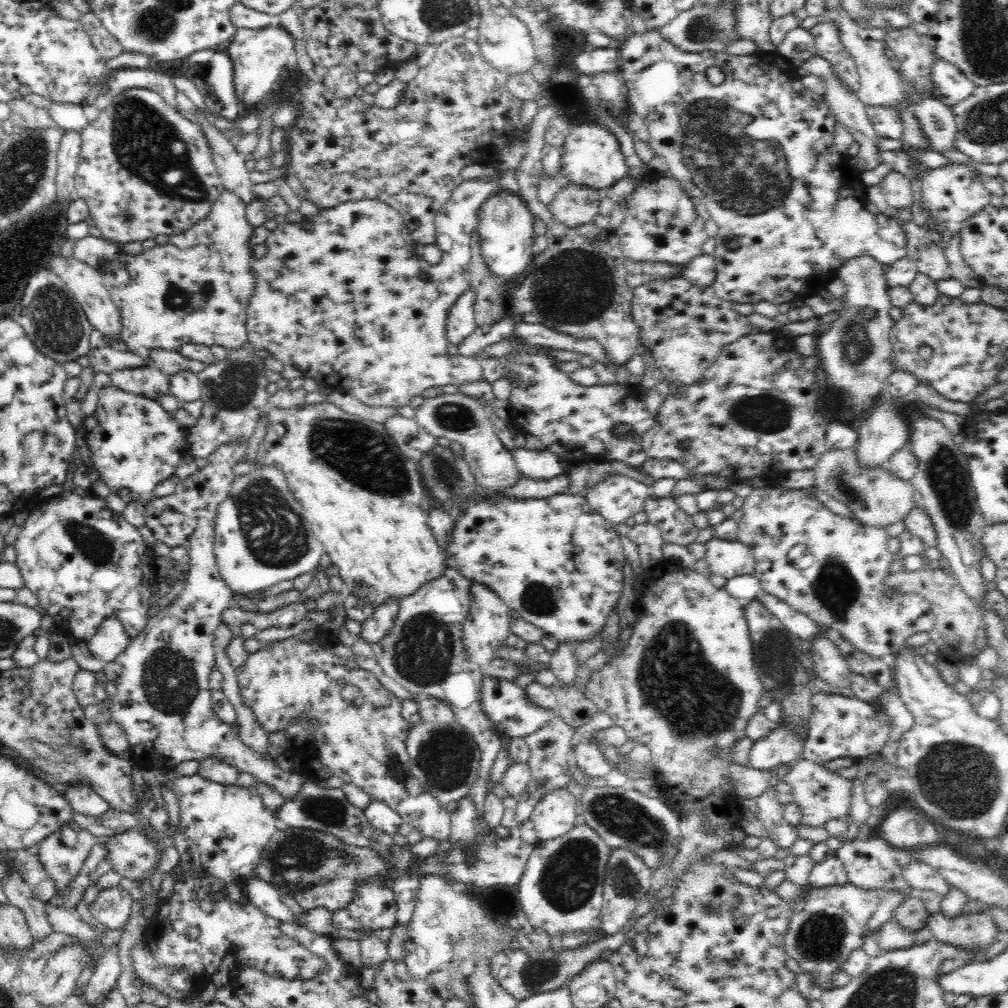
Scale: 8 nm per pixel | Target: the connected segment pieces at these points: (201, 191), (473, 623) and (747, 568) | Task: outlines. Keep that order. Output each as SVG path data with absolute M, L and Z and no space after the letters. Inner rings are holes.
M131 88L116 95L110 106L100 111L97 119L90 121L88 126L84 128L83 136L80 139L82 139L82 144L76 170L75 197L85 200L89 208L89 221L91 221L94 232L114 243L121 245L126 242L138 242L140 244L143 240L156 238L160 234L166 234L166 236L180 234L180 232L188 230L190 226L194 226L196 222L204 220L208 216L208 212L210 212L214 201L225 190L221 176L212 160L208 139L204 136L204 131L202 131L200 125L195 121L190 121L182 117L178 110L170 106L159 93L148 90L147 88Z
M470 584L471 603L468 612L468 618L463 623L462 640L464 648L478 669L478 666L484 665L494 658L498 658L498 648L504 646L506 638L511 635L510 624L513 618L510 617L508 605L485 584Z
M713 538L707 540L704 546L706 546L706 555L703 558L708 563L710 573L727 579L743 574L753 574L756 559L744 542L737 539L728 541Z

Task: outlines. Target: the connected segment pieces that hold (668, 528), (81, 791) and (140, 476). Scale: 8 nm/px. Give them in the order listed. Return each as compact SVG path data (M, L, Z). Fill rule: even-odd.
M650 495L643 504L648 522L656 524L666 543L687 546L695 542L699 528L693 521L693 515L685 513L676 502L674 496L652 497Z
M84 784L67 785L65 795L73 811L85 816L100 817L112 810L104 798Z
M104 386L98 392L97 408L92 416L86 416L83 427L88 432L86 444L92 452L92 462L98 470L99 478L126 503L132 501L148 502L154 498L154 488L166 480L174 478L175 470L182 459L188 457L187 430L179 425L176 415L166 412L158 401L136 395L120 388Z

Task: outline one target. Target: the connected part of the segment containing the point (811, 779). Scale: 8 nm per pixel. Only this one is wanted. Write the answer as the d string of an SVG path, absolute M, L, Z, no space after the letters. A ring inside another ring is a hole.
M801 759L791 767L785 782L792 787L794 803L800 808L802 814L800 825L822 827L828 820L848 818L853 798L853 784L850 779L827 770L823 765Z

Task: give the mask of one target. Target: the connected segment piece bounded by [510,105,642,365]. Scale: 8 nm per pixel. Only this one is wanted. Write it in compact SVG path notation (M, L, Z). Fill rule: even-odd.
M554 105L538 108L528 126L527 150L515 168L520 195L533 216L545 222L547 248L536 254L528 276L512 295L510 310L518 315L528 312L538 317L540 324L573 338L593 338L604 346L606 357L624 365L634 354L640 354L640 328L633 318L634 288L627 284L626 258L614 229L602 229L593 222L577 227L557 223L548 207L538 199L538 184L544 174L542 150L546 146L545 132L558 109Z

